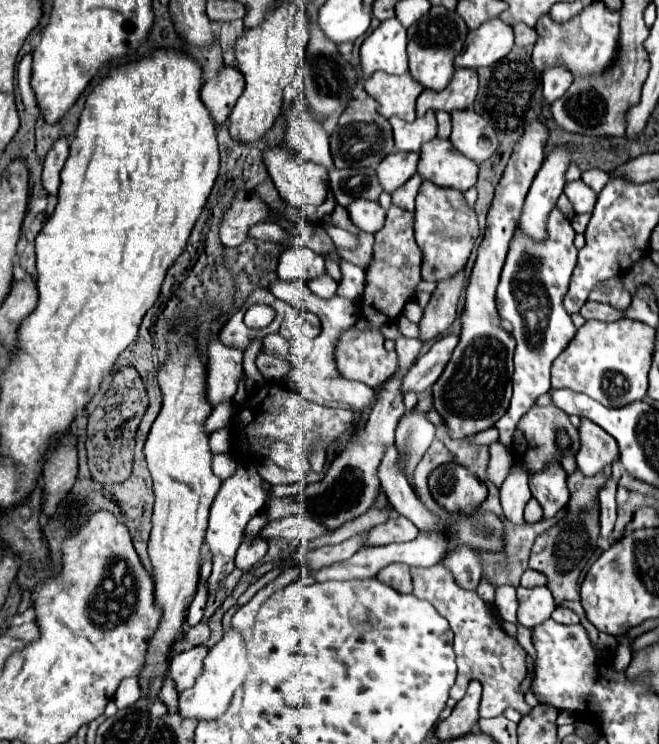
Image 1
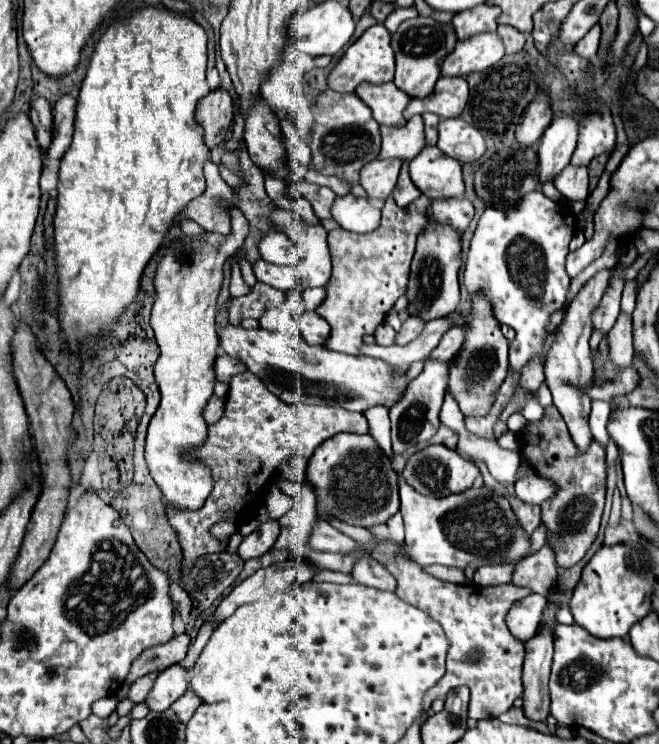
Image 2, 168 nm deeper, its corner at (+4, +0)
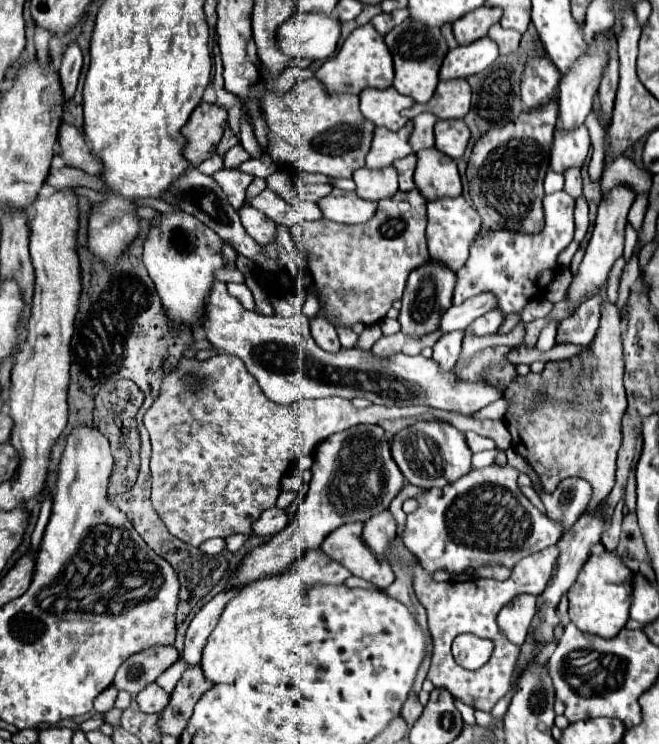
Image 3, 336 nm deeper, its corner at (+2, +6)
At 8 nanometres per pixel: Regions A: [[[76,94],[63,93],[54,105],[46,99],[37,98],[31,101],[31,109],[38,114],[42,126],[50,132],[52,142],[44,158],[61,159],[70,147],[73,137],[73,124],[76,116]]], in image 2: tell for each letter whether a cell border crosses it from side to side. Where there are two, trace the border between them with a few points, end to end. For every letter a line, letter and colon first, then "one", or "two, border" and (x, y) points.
A: two, border (53, 105), (53, 121), (53, 136)

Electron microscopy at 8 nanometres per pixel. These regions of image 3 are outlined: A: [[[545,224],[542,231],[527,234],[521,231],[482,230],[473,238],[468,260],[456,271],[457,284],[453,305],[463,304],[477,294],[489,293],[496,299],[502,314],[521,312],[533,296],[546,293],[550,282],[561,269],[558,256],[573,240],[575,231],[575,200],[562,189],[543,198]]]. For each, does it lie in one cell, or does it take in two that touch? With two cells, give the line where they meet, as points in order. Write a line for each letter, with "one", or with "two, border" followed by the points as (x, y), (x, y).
A: one

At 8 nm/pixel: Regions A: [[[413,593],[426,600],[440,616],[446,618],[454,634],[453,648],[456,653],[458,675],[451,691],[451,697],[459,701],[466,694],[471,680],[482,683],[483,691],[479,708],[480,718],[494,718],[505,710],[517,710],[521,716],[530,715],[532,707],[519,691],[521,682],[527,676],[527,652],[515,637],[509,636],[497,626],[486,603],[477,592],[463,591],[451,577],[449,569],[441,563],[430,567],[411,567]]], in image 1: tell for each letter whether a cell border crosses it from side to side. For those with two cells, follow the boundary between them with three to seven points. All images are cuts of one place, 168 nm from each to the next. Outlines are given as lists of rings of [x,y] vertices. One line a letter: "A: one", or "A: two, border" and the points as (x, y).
A: one

